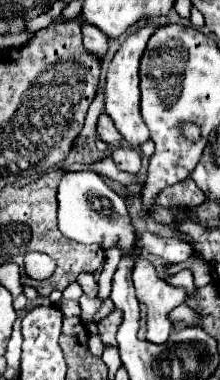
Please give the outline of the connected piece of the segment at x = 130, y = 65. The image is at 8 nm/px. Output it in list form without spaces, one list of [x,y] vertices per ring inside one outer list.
[[[145,25],[141,29],[137,29],[135,33],[127,35],[127,39],[123,41],[123,45],[119,47],[119,51],[115,53],[109,71],[107,71],[107,97],[105,97],[105,111],[111,115],[111,119],[115,121],[117,129],[121,131],[123,139],[137,149],[141,143],[145,143],[149,139],[149,129],[141,119],[141,111],[139,111],[139,61],[145,53],[147,41],[151,39],[151,35],[155,33],[157,25]]]

